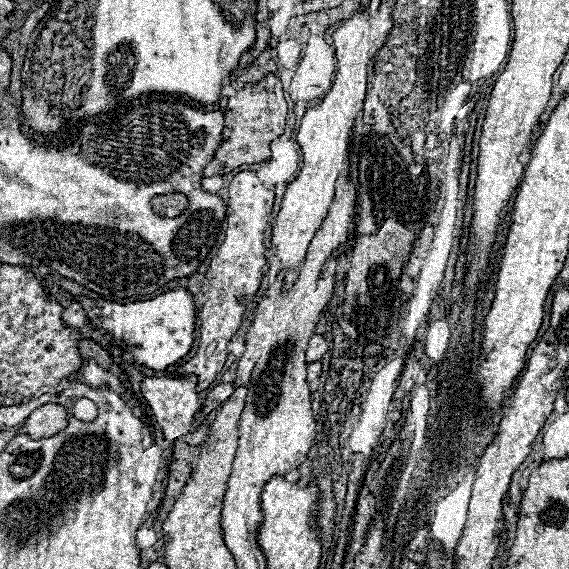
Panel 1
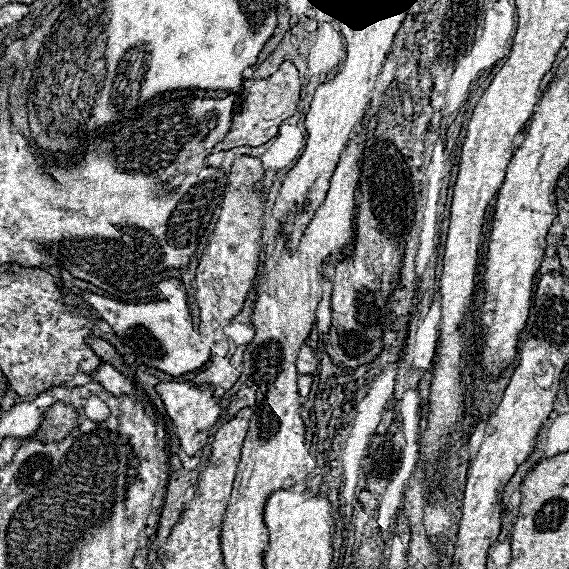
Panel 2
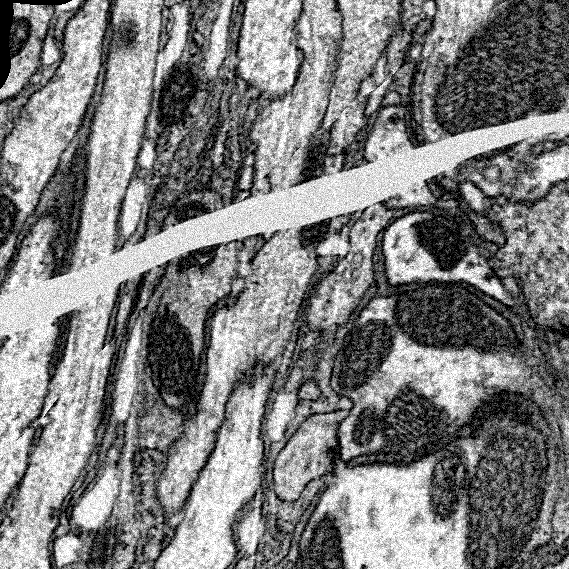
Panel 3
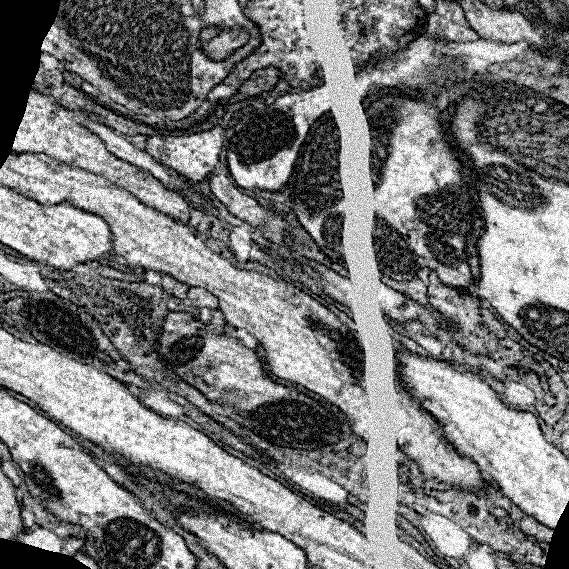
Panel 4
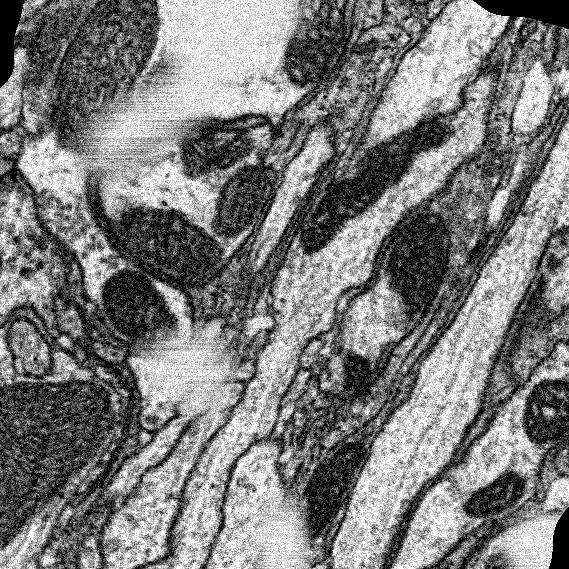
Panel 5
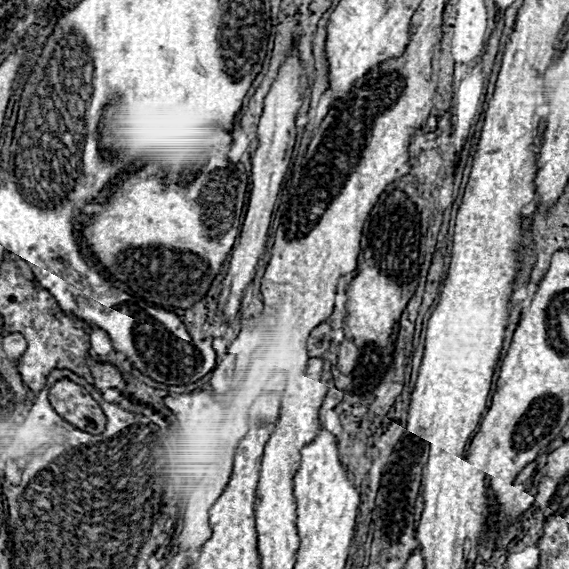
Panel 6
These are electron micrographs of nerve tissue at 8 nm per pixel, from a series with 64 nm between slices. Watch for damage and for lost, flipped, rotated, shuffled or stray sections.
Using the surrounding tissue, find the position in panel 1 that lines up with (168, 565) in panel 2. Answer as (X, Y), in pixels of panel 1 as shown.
(176, 540)

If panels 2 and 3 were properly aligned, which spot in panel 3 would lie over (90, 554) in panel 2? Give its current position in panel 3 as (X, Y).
(493, 24)

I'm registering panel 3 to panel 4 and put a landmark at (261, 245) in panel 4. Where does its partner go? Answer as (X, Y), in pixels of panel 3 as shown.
(330, 265)

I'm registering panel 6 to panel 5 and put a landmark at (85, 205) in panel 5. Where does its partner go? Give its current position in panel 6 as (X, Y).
(63, 251)

